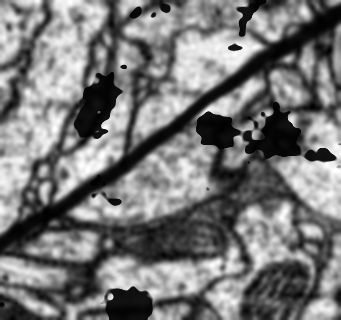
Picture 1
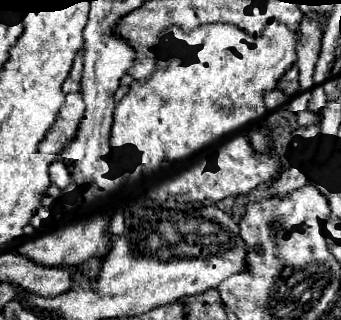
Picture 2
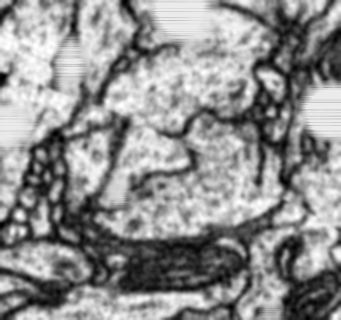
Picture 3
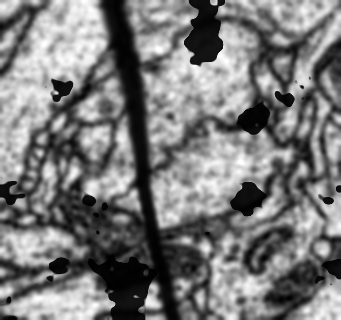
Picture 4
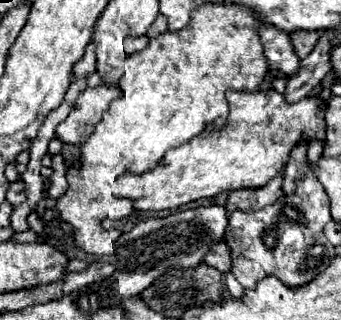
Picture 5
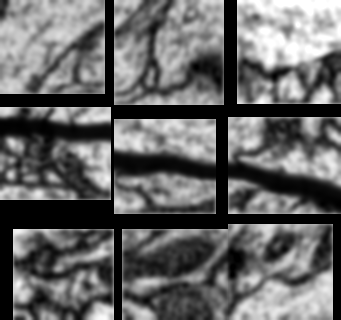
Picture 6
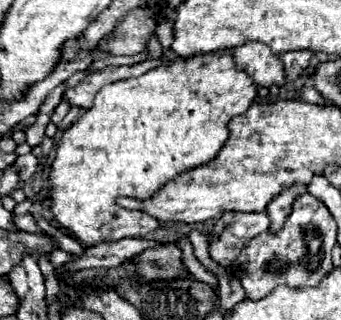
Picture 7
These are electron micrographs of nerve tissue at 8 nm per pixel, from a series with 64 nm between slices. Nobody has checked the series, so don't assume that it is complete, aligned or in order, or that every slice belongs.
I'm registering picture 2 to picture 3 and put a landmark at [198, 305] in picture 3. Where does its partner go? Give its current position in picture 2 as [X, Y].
[185, 284]

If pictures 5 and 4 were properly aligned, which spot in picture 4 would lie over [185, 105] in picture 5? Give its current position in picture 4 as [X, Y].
[158, 133]

